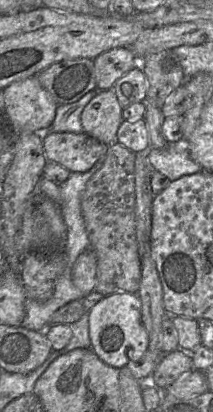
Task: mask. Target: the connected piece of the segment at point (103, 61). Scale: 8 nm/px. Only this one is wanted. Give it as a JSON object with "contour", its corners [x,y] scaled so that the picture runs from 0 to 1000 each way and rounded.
{"contour":[[[606,114],[516,119],[441,143],[465,218],[521,216],[545,197],[634,163],[634,133]]]}

